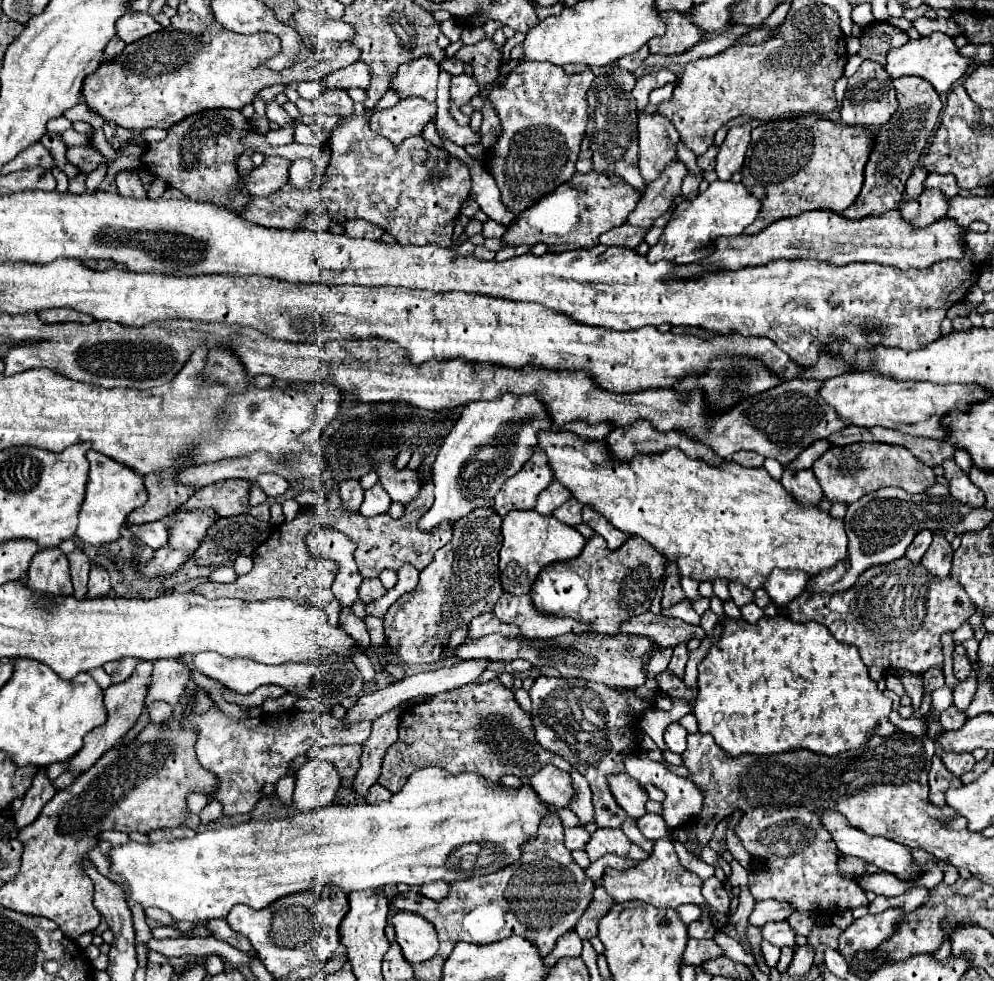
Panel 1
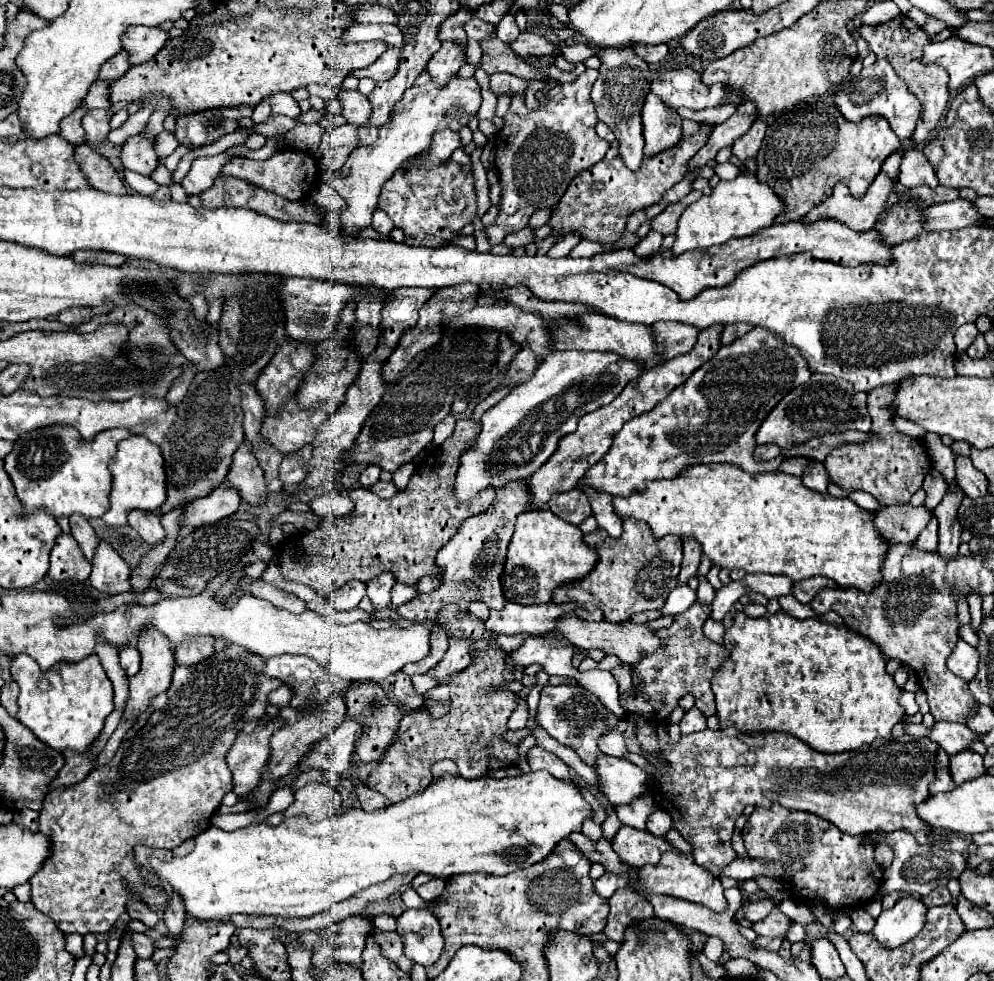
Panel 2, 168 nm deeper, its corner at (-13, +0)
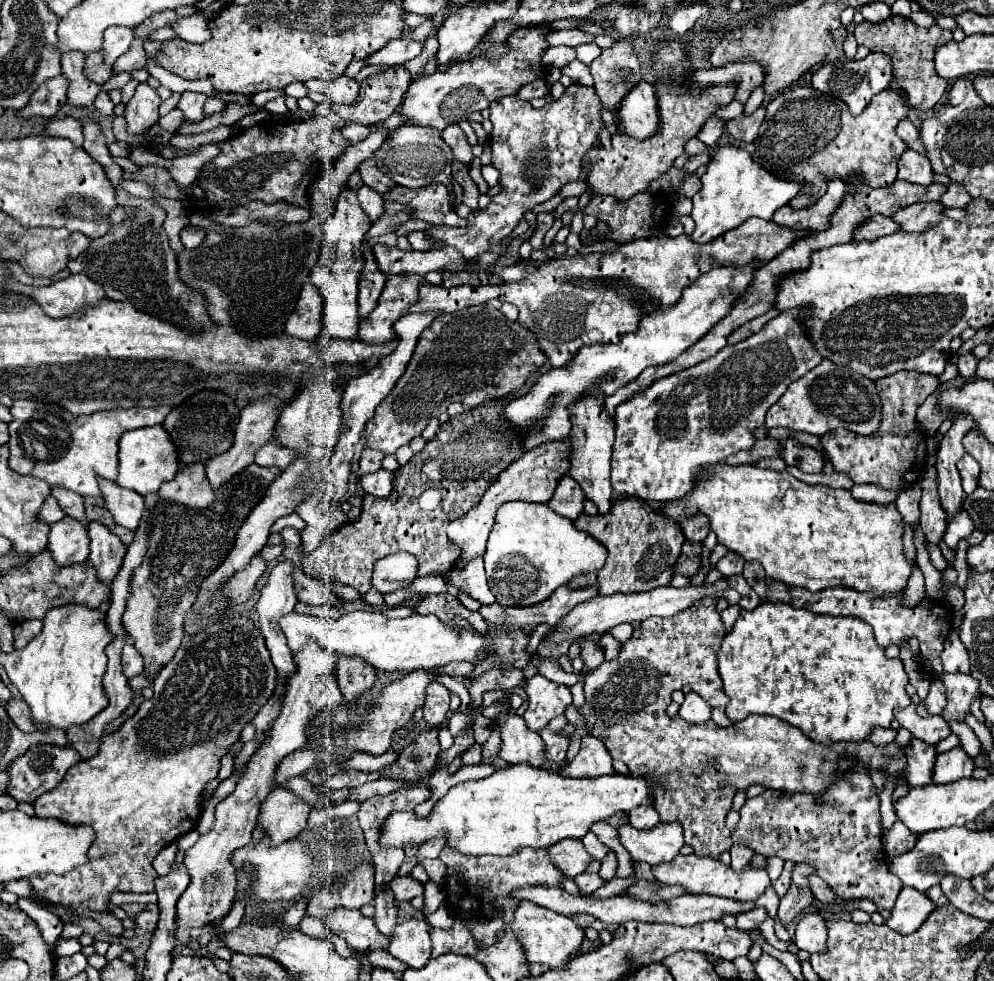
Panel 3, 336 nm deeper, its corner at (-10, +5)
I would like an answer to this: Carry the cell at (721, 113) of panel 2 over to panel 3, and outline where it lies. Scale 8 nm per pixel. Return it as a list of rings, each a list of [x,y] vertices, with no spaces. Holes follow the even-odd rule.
[[[731,101],[729,105],[725,105],[725,107],[721,107],[719,111],[717,111],[717,119],[721,119],[721,121],[729,121],[729,119],[733,119],[733,117],[737,117],[737,115],[741,115],[743,113],[743,103],[739,103],[739,101]]]

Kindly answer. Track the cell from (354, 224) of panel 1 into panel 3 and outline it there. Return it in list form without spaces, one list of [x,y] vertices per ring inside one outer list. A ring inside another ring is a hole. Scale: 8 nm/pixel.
[[[363,185],[357,193],[357,199],[359,199],[359,205],[361,209],[367,213],[367,217],[371,217],[373,221],[377,217],[381,217],[381,213],[385,211],[383,209],[383,197],[375,193],[375,189],[369,189],[367,185]]]

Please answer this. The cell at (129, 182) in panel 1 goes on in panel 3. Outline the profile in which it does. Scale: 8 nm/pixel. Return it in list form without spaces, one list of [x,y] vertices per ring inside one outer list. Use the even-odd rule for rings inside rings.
[[[139,83],[133,99],[125,107],[127,131],[131,135],[149,131],[159,119],[159,105],[161,105],[161,99],[157,91],[151,89],[147,83]]]

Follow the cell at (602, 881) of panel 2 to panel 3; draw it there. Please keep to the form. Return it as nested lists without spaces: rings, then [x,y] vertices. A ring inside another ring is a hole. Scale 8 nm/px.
[[[581,873],[573,881],[575,881],[575,885],[579,887],[579,891],[583,895],[591,895],[595,889],[599,889],[603,885],[603,881],[601,881],[601,877],[597,873]]]

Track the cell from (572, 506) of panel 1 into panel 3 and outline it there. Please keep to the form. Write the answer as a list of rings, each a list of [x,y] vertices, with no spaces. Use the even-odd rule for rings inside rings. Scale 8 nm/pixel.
[[[565,475],[555,489],[555,495],[549,499],[549,507],[555,513],[573,521],[583,513],[583,501],[585,501],[583,489],[577,485],[577,481]]]

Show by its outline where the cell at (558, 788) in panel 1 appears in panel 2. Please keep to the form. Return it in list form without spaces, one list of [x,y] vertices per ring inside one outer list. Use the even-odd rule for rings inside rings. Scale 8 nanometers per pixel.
[[[540,746],[528,750],[528,764],[532,770],[548,770],[558,780],[570,780],[570,768],[552,752],[546,752]]]

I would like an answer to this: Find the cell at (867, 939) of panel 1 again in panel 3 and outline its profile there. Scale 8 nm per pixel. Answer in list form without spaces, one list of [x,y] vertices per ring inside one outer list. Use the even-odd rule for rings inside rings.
[[[903,887],[887,925],[903,935],[909,935],[909,933],[917,931],[921,927],[921,923],[929,917],[929,913],[933,913],[935,909],[937,909],[935,903],[925,893]]]

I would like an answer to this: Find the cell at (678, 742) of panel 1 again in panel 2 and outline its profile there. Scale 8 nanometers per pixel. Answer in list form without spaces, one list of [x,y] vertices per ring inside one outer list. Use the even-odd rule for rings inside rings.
[[[692,708],[690,712],[686,712],[682,722],[680,722],[680,732],[686,734],[686,736],[694,734],[694,732],[700,732],[704,728],[706,728],[706,718],[698,708]]]

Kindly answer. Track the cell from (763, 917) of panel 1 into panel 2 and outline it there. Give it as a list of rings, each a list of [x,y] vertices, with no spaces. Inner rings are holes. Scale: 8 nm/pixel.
[[[770,900],[750,902],[750,906],[746,908],[746,920],[750,920],[750,922],[760,922],[760,920],[764,920],[774,908],[776,908],[776,906],[774,906],[774,902],[770,902]]]

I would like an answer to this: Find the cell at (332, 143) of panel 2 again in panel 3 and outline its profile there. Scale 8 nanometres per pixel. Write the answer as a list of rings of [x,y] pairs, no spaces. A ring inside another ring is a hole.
[[[349,123],[349,125],[345,125],[345,129],[341,129],[341,133],[351,143],[359,143],[369,135],[369,127],[367,125],[359,125],[359,123]]]

